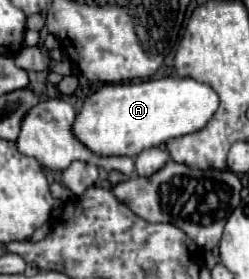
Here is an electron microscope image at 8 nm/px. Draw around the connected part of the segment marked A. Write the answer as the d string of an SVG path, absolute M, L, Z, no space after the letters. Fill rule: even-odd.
M161 77L139 83L105 85L83 103L75 119L75 137L99 155L137 157L143 149L165 145L169 139L201 131L215 115L219 97L207 83L191 77Z

